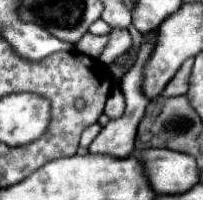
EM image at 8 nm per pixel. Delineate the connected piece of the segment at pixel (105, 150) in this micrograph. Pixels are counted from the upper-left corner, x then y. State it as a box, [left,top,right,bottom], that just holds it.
[89,41,153,159]

